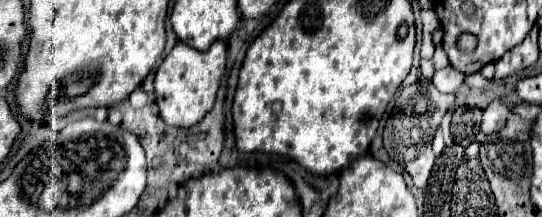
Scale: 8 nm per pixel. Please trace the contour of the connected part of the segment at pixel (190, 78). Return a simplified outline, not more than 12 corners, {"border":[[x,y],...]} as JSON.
{"border":[[225,41],[177,43],[155,73],[167,125],[191,127],[215,103]]}

